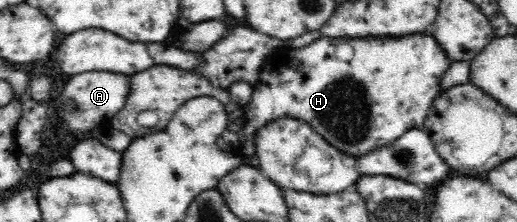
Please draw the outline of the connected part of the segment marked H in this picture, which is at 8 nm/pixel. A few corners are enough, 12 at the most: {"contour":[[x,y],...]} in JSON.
{"contour":[[428,32],[266,56],[239,134],[307,122],[362,156],[416,128],[450,66]]}

